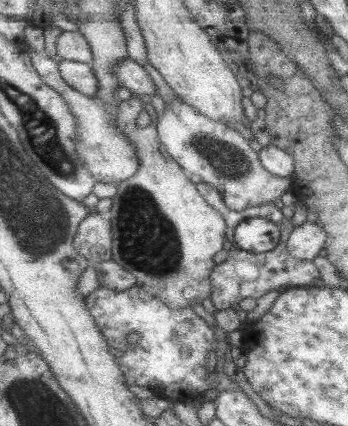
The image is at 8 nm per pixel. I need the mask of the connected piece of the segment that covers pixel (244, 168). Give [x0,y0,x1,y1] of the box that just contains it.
[158,95,294,211]

